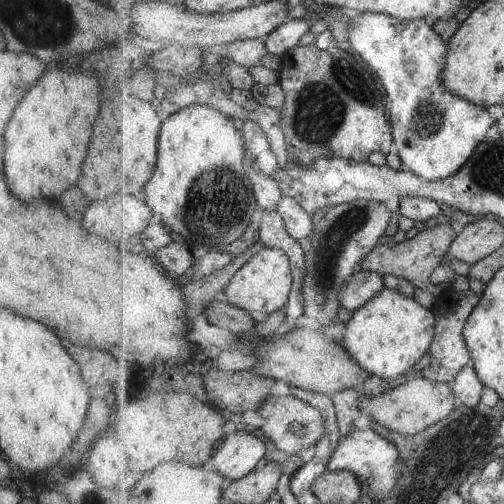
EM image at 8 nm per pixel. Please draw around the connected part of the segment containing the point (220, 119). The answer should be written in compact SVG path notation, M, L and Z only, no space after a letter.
M194 104L182 108L163 123L159 138L158 170L142 195L158 215L163 216L163 223L168 229L176 230L186 236L192 246L208 246L211 249L222 248L242 238L252 226L252 216L259 210L252 182L246 175L247 166L244 156L247 144L242 130L236 128L234 118L222 114L207 104Z

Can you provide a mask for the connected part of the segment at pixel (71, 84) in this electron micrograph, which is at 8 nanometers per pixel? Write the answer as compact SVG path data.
M52 68L24 94L4 132L4 174L16 198L24 202L54 198L76 184L86 158L92 122L100 110L100 92L99 80L92 74L82 74L76 68Z

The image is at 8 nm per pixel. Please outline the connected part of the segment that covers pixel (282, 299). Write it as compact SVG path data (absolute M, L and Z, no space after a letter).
M272 247L262 250L253 256L246 266L241 267L230 284L224 288L224 292L227 294L227 300L234 306L246 308L248 312L264 312L269 315L286 308L292 294L292 284L294 276L290 256L284 249Z

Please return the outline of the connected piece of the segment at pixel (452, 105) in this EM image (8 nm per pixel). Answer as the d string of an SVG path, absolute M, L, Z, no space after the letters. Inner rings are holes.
M372 11L361 12L358 18L350 22L348 38L354 44L356 54L372 66L384 92L387 93L388 120L391 120L398 148L396 152L404 167L432 181L446 180L458 174L487 141L488 130L499 121L490 114L486 106L478 106L462 96L456 96L444 86L444 70L448 64L450 50L448 42L424 19L400 20L386 13Z

